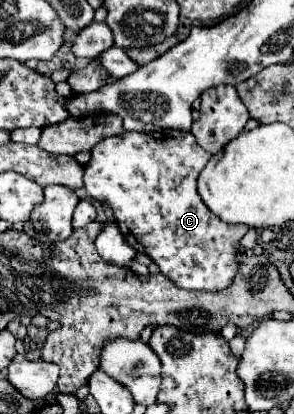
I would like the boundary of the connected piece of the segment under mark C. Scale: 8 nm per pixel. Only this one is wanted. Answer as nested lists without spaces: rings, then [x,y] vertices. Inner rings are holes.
[[[155,131],[155,133],[123,133],[107,137],[91,151],[91,159],[85,165],[85,191],[97,199],[107,201],[115,213],[115,223],[123,231],[123,237],[137,253],[149,255],[175,285],[181,289],[221,291],[231,285],[237,267],[237,245],[249,227],[227,225],[213,215],[197,193],[197,177],[207,165],[211,155],[199,147],[197,139],[185,131]]]

